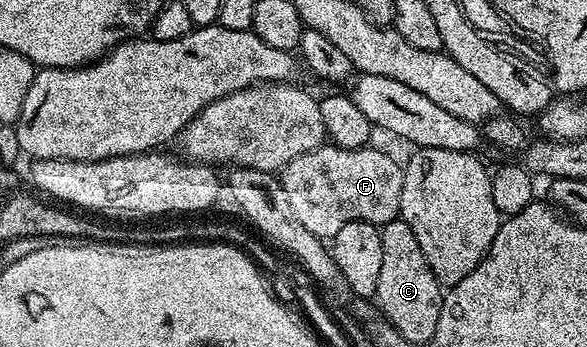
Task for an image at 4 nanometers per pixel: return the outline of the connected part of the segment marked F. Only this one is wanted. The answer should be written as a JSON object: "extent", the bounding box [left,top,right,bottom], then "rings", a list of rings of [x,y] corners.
{"extent":[279,143,405,239],"rings":[[[326,143],[320,149],[312,149],[299,155],[299,159],[291,159],[291,163],[287,163],[285,168],[280,170],[279,180],[283,191],[287,191],[291,208],[295,210],[299,223],[307,227],[307,231],[311,231],[316,237],[331,239],[335,231],[343,227],[343,223],[366,221],[380,227],[388,221],[398,220],[405,170],[400,160],[397,162],[391,154],[373,148],[341,149],[337,145]]]}

